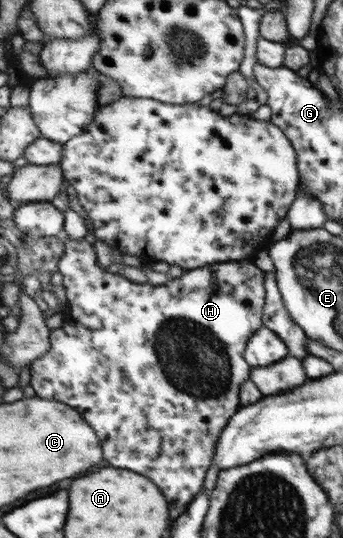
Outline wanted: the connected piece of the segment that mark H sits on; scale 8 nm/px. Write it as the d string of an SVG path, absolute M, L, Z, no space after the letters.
M63 231L62 234L65 243L65 254L64 257L61 257L59 266L60 273L63 276L62 285L64 286L66 291L66 298L69 299L70 303L70 315L72 315L72 319L76 321L78 329L82 329L82 331L84 331L84 329L88 329L88 331L92 331L92 333L96 333L96 331L98 331L98 339L102 339L100 335L102 335L102 333L106 333L106 337L102 339L102 345L104 345L104 347L108 347L108 349L112 349L112 351L82 351L82 353L78 353L78 355L76 355L78 359L66 359L66 363L64 363L64 365L66 365L66 367L70 367L70 369L74 367L74 369L78 369L78 371L80 371L80 369L86 369L86 373L88 373L88 375L86 375L86 373L84 373L84 375L60 375L60 373L58 373L58 369L56 369L56 351L54 351L54 347L52 347L50 351L46 352L46 355L44 355L44 357L40 357L36 359L36 361L33 361L31 363L31 387L34 389L36 395L40 397L56 399L58 401L63 401L64 403L71 405L74 409L77 409L76 411L78 411L78 413L80 413L80 415L82 415L84 419L87 419L90 422L92 424L92 427L99 433L100 439L103 442L105 460L109 463L110 466L122 469L126 468L135 471L136 473L144 474L146 477L149 477L152 479L152 481L156 482L156 485L160 487L160 490L163 490L163 496L165 497L165 500L168 501L169 513L173 517L171 519L171 521L173 522L174 518L178 517L180 513L182 513L186 509L187 505L190 504L191 499L196 495L196 493L199 492L199 489L202 487L203 480L207 475L207 469L210 468L212 464L212 456L214 455L214 446L216 440L218 439L220 433L223 432L224 426L227 425L228 419L230 419L230 417L232 417L232 415L236 413L237 409L241 407L241 405L239 404L239 391L243 381L249 379L250 369L252 368L247 364L247 361L244 361L243 351L247 345L248 339L250 339L252 335L252 332L255 332L258 328L263 327L262 311L263 305L266 303L266 288L263 285L263 271L260 270L259 267L256 266L251 260L238 262L220 262L216 264L206 264L203 265L203 267L197 269L184 270L179 279L169 278L169 281L162 285L138 284L133 283L132 281L130 281L130 279L126 279L126 277L123 277L121 273L112 275L112 273L108 273L108 271L102 269L102 267L100 267L101 265L98 259L97 251L95 250L93 243L90 243L90 241L86 241L86 239L72 239L67 235L66 231Z

